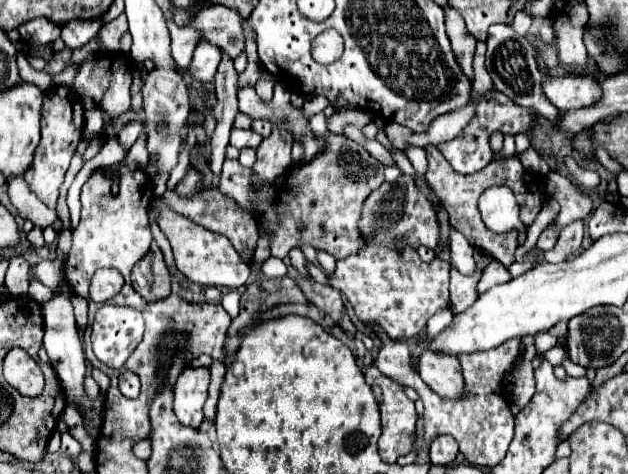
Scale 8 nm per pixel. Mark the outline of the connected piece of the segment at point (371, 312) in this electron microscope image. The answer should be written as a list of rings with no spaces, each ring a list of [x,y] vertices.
[[[367,245],[357,255],[337,261],[335,273],[329,275],[329,285],[349,299],[363,323],[377,321],[391,339],[401,341],[417,337],[425,329],[427,319],[449,305],[449,269],[449,263],[443,259],[423,263],[411,247],[397,253],[383,245]]]

